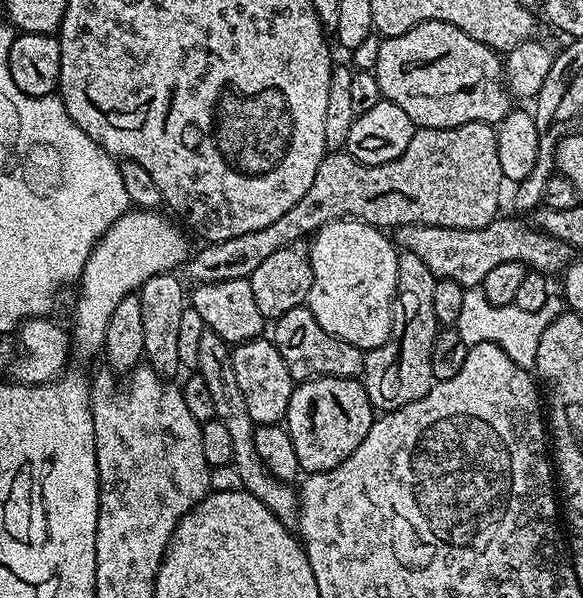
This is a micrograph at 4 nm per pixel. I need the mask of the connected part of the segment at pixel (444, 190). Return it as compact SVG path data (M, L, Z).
M466 123L462 127L449 129L421 129L410 139L410 147L398 155L390 163L381 165L363 165L356 161L347 151L332 151L324 156L318 167L318 175L314 175L314 183L310 183L306 195L286 211L270 227L262 227L259 231L246 231L246 235L238 235L225 241L210 241L201 253L193 252L182 269L185 282L205 285L220 283L226 279L251 278L259 265L274 255L274 251L295 245L301 239L315 234L331 221L365 221L377 227L399 227L402 225L429 225L430 227L450 227L451 229L485 229L491 221L497 220L500 209L500 185L504 181L502 167L498 167L498 139L495 128L486 123Z

